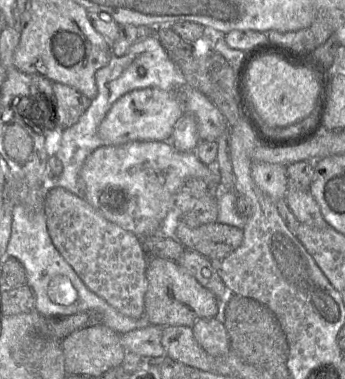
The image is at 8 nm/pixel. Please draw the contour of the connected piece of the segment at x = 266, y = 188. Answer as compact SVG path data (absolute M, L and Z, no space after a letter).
M253 162L252 177L256 184L274 201L285 198L288 190L288 165Z

